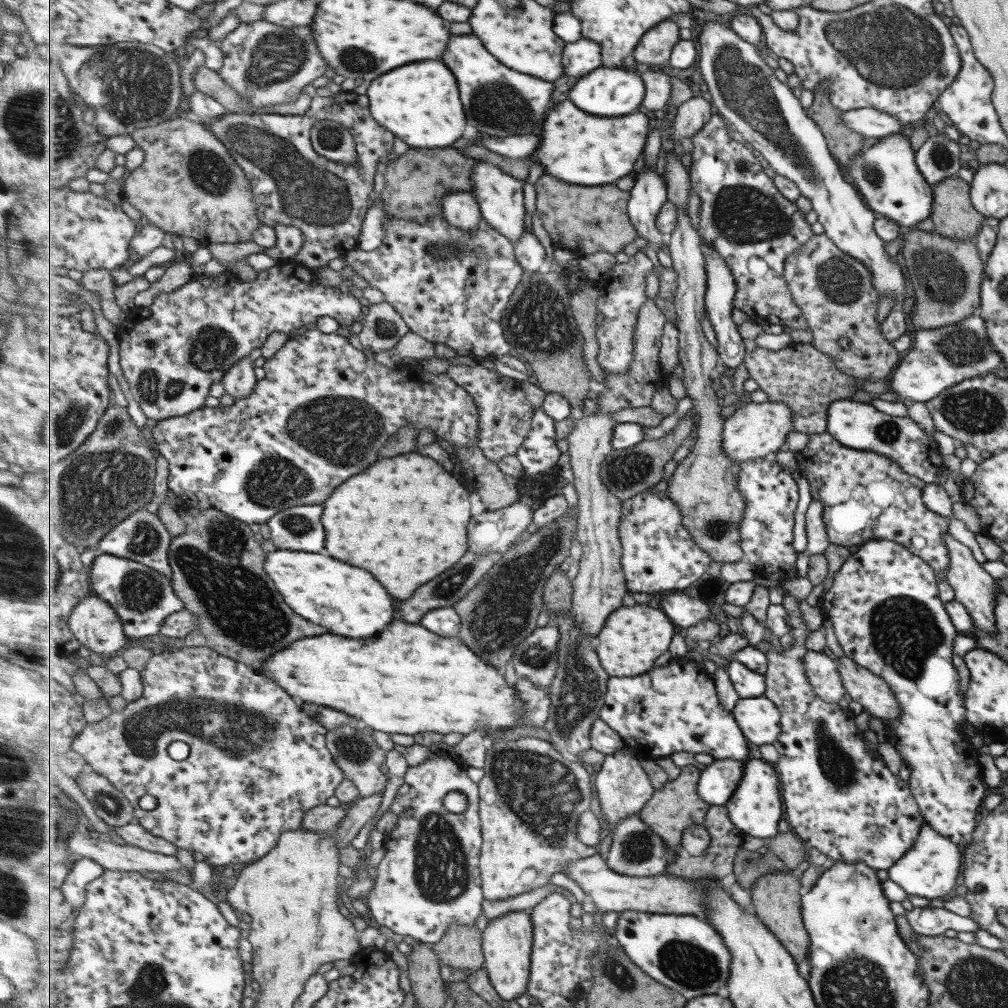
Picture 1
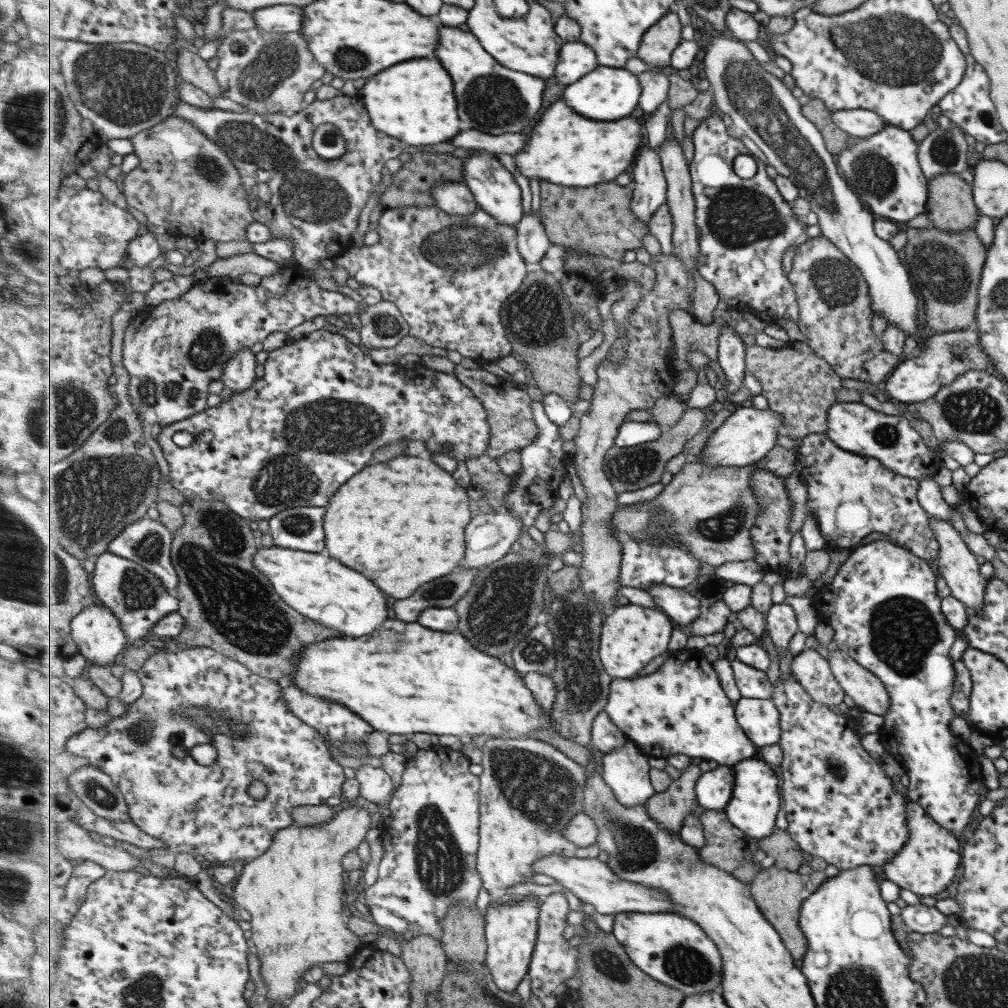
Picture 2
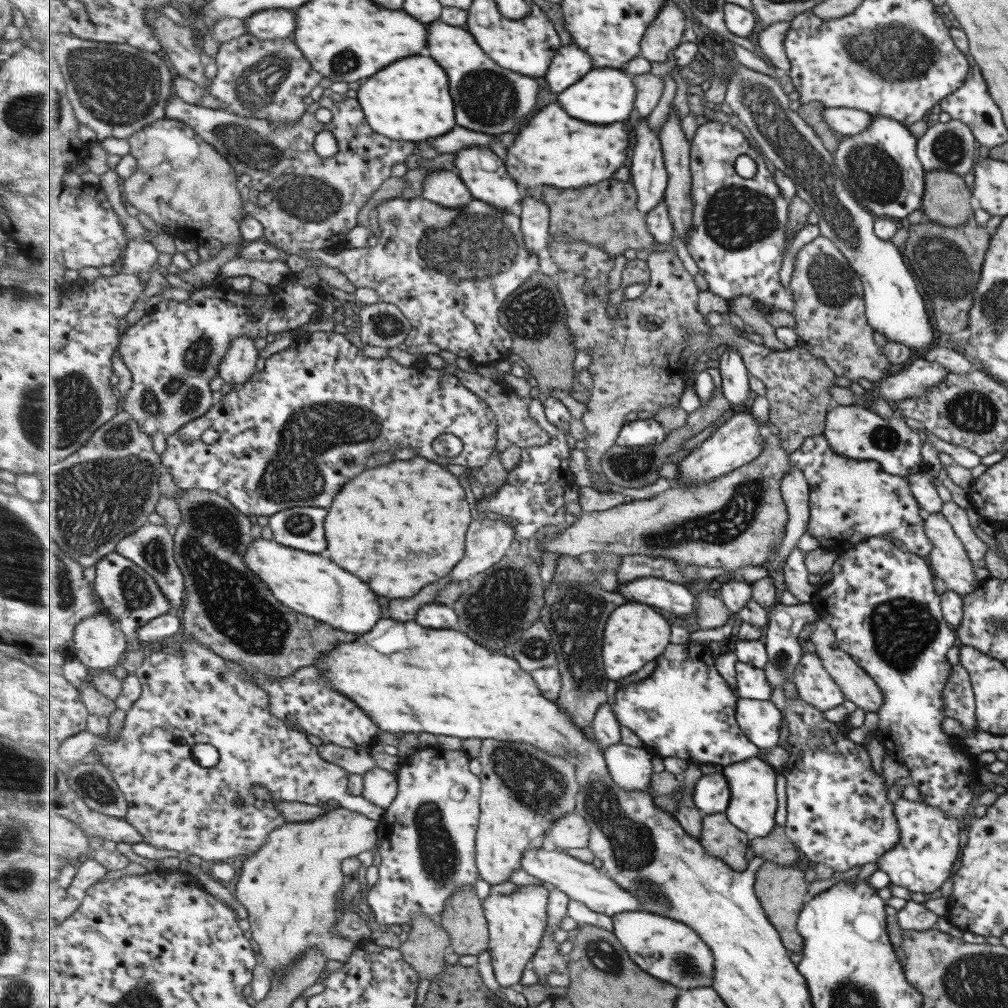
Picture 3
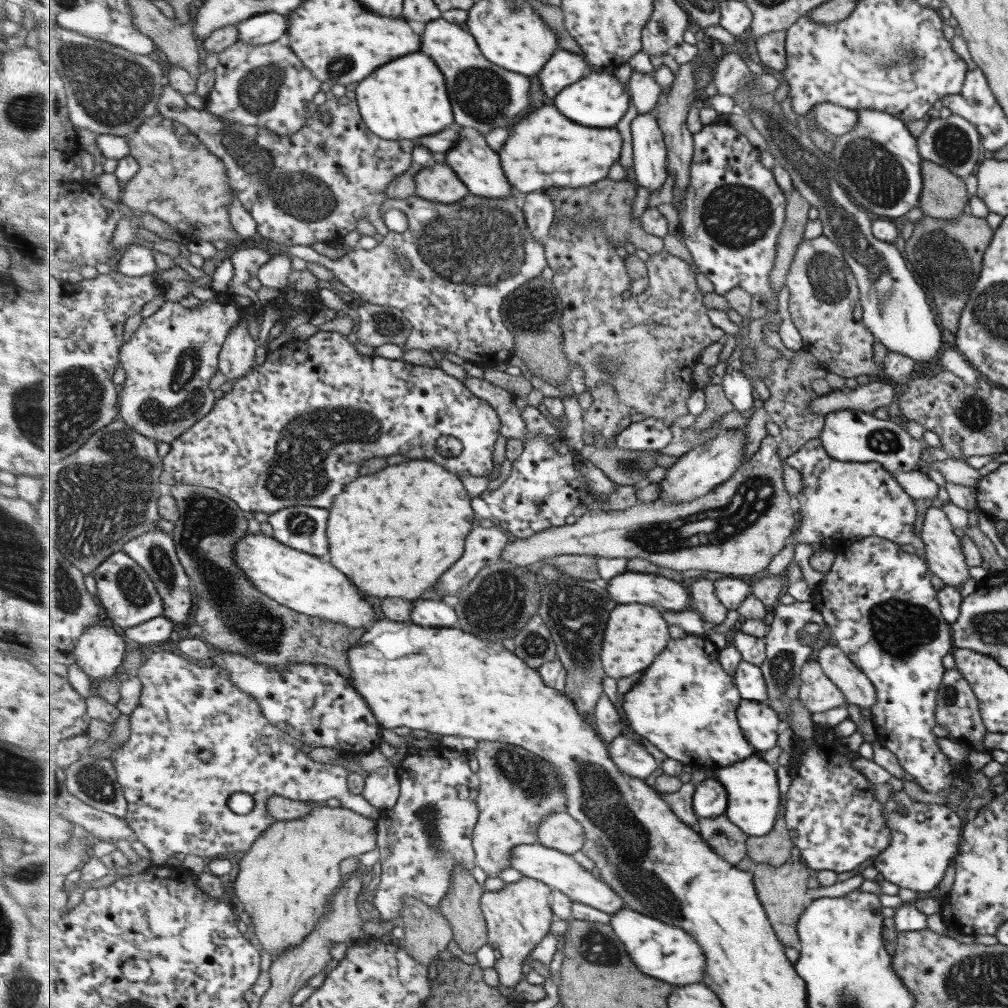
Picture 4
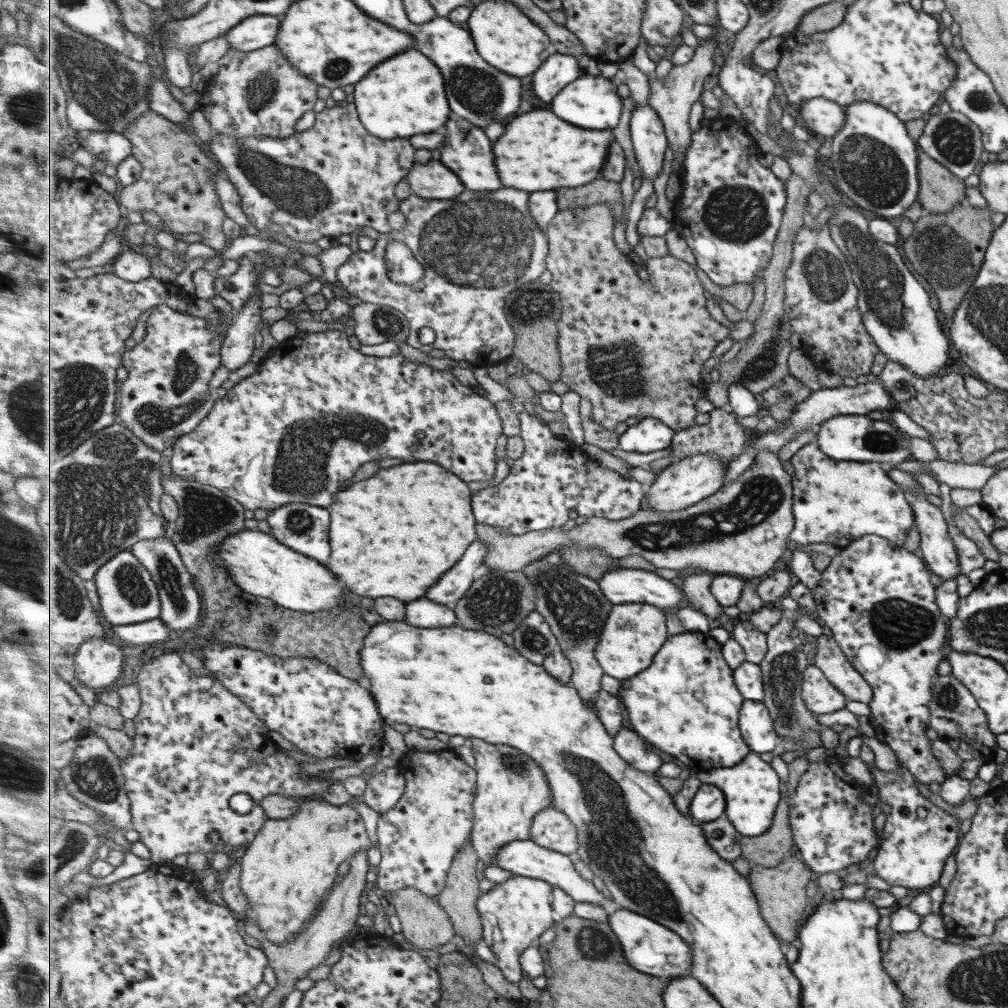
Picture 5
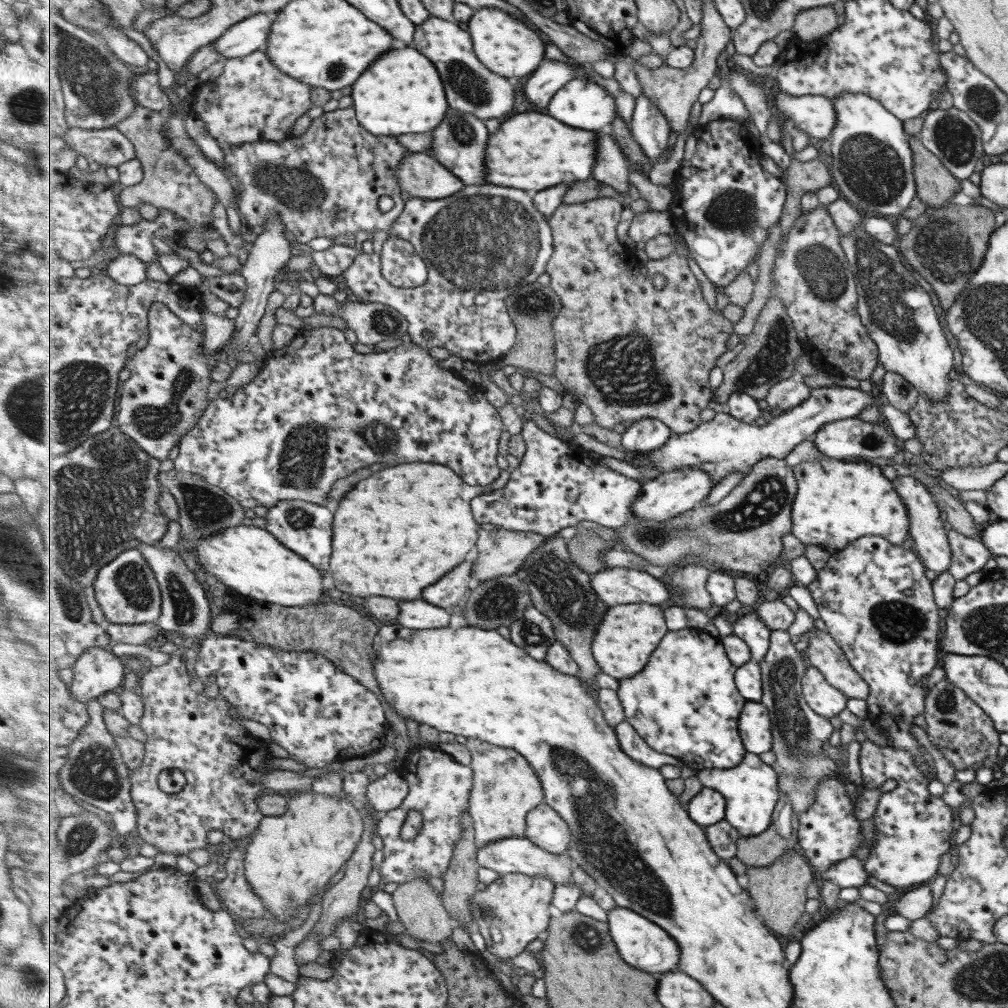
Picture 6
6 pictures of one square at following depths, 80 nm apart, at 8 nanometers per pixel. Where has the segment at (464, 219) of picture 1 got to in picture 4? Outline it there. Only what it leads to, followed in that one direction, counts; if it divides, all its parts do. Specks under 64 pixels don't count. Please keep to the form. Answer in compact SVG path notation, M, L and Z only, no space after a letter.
M431 162L414 175L415 194L431 202L457 204L471 196L466 183L447 163Z

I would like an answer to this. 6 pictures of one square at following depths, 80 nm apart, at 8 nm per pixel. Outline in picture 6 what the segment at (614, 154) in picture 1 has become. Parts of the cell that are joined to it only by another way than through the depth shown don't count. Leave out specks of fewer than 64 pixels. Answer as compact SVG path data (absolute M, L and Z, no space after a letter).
M539 112L517 114L511 120L503 122L501 128L489 138L487 158L485 158L487 182L495 186L519 186L521 190L539 193L540 190L547 190L563 183L573 184L591 179L598 162L598 133L595 132L597 131L571 128L549 114L539 114Z

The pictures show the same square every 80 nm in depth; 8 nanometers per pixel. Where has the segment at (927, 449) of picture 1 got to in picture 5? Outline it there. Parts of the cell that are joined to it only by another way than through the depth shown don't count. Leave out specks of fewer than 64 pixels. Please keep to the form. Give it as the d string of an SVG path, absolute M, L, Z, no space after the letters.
M839 414L816 429L816 445L823 454L836 461L878 462L885 468L897 468L901 462L912 460L909 439L893 425L881 420L872 420L867 414Z

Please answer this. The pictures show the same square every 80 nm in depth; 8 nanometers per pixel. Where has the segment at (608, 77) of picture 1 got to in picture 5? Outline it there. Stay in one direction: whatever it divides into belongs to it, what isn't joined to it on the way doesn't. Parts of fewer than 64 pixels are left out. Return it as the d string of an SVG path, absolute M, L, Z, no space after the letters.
M585 74L575 82L567 85L551 104L555 114L563 120L589 130L606 130L619 126L621 112L623 112L623 98L617 94L617 85L611 79Z

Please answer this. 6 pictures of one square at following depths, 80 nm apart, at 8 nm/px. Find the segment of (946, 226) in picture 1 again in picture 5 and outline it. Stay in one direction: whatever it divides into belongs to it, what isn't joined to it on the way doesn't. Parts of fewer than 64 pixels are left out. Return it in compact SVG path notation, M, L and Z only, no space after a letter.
M916 146L916 177L918 180L917 201L924 212L930 215L947 214L959 205L958 198L965 198L962 179L951 174L933 157L927 156Z

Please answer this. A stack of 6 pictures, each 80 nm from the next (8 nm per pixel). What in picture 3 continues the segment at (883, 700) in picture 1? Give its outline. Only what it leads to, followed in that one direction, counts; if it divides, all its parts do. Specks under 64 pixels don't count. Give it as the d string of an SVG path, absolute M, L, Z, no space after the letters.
M818 619L814 622L814 627L810 632L808 639L816 646L816 654L821 659L822 666L826 669L827 674L831 676L838 687L841 688L842 694L846 696L847 701L852 702L855 707L860 708L864 713L877 713L879 706L883 704L883 695L871 680L870 676L858 663L854 661L845 651L835 648L834 629L832 629L824 620Z

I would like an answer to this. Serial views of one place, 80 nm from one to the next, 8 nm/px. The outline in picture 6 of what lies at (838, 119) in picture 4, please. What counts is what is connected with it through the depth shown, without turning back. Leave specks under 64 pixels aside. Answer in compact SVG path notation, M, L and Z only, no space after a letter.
M780 90L771 95L771 102L795 128L805 132L816 144L827 139L834 128L836 116L831 99L813 95L794 97Z

